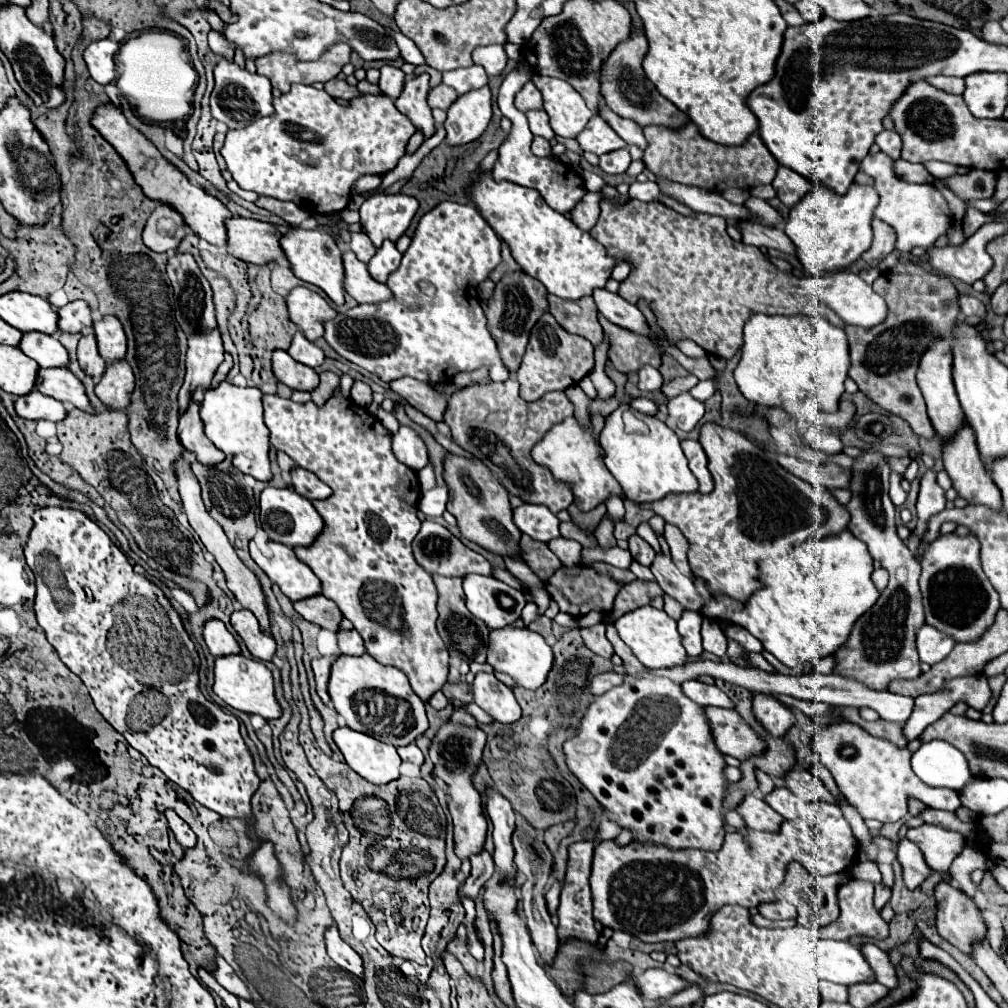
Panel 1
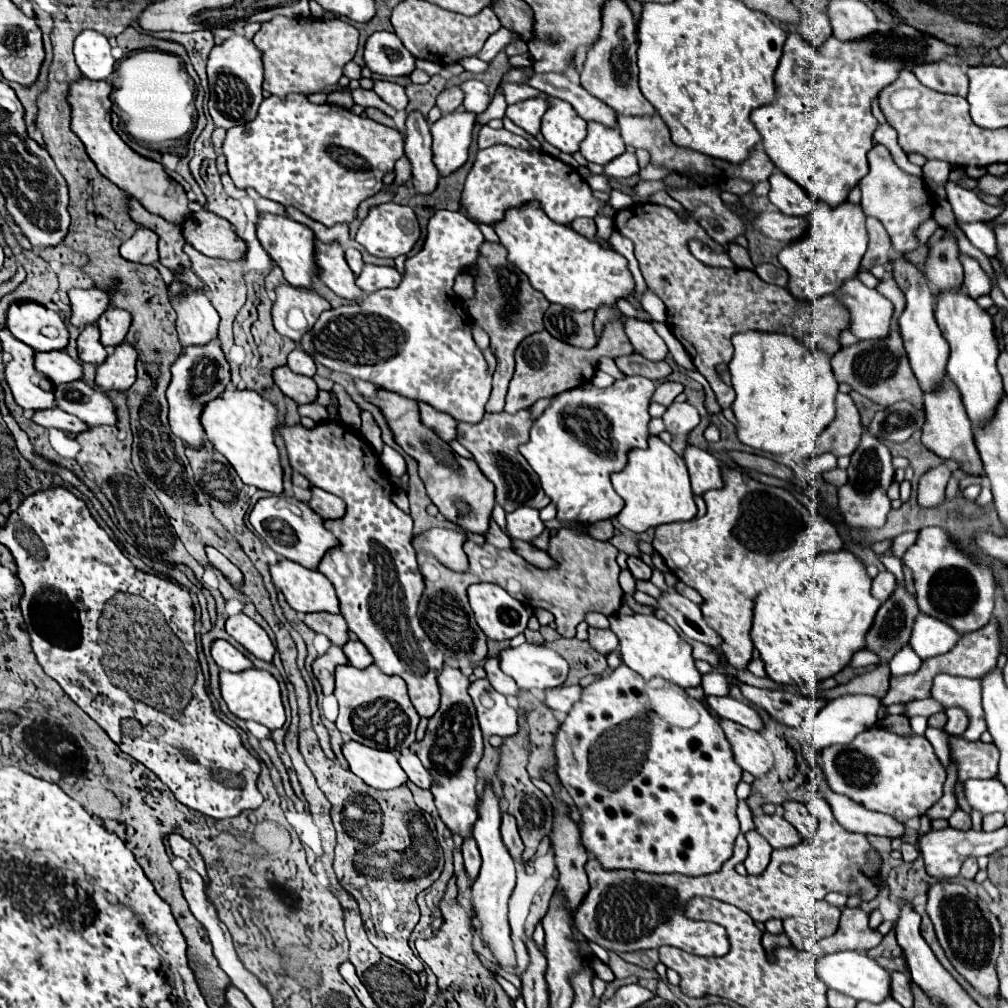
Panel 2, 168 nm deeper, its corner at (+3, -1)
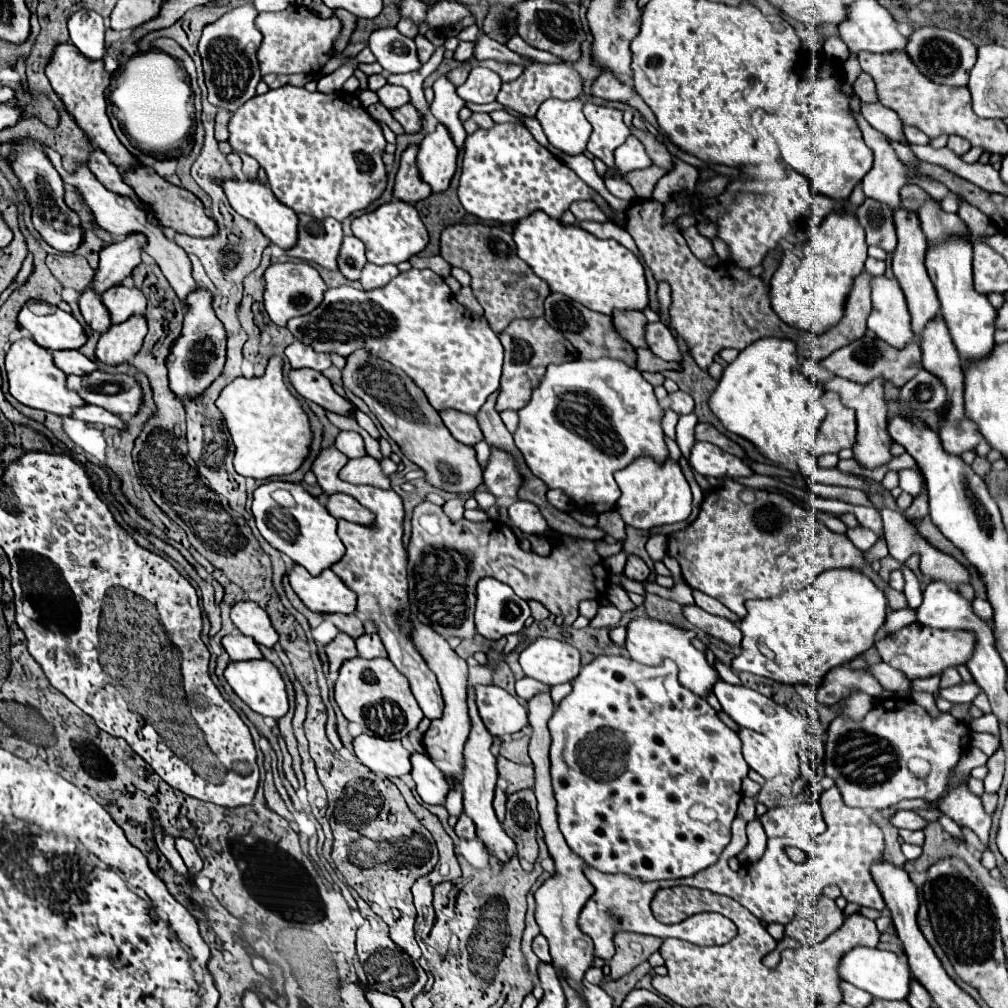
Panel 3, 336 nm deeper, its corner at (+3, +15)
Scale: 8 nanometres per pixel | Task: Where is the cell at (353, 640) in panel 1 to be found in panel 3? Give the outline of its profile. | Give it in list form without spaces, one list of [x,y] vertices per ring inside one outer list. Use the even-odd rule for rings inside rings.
[[[364,634],[356,640],[356,646],[358,646],[358,654],[362,658],[378,658],[378,656],[386,656],[386,650],[378,638],[378,634]]]

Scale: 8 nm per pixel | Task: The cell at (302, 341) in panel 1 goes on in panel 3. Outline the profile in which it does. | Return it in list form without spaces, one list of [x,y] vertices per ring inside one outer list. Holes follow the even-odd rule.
[[[294,340],[286,348],[286,356],[292,364],[292,368],[312,368],[312,370],[326,370],[332,362],[328,354],[320,354],[314,348],[308,348],[308,344],[302,344],[300,340]]]

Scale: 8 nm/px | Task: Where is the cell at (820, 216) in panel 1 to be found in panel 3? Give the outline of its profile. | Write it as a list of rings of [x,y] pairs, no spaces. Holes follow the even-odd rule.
[[[848,208],[848,212],[832,212],[832,216],[826,216],[826,220],[814,228],[808,238],[792,250],[784,250],[780,268],[774,272],[770,284],[772,284],[772,308],[776,314],[790,326],[808,330],[812,334],[822,334],[830,326],[834,326],[842,318],[842,308],[846,294],[850,292],[852,280],[864,270],[866,260],[866,240],[864,230],[860,228],[860,222],[856,222],[856,214]]]

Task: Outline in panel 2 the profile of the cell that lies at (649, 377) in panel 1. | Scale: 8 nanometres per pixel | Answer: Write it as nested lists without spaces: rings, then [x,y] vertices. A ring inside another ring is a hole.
[[[624,376],[616,380],[610,388],[594,388],[594,386],[578,386],[558,394],[552,404],[544,410],[544,414],[534,420],[530,428],[530,440],[520,446],[520,454],[538,474],[542,490],[558,508],[560,520],[580,522],[580,524],[594,524],[600,520],[608,520],[620,514],[624,502],[614,492],[610,484],[610,474],[620,472],[628,464],[628,452],[632,448],[646,448],[650,430],[648,422],[652,420],[648,406],[656,384],[644,376]]]

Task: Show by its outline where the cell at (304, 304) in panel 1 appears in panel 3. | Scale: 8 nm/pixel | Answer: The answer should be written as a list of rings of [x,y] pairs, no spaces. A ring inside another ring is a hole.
[[[306,262],[300,264],[270,264],[264,272],[264,280],[266,280],[266,292],[264,292],[264,304],[266,304],[266,312],[270,314],[270,320],[278,326],[286,326],[286,322],[290,318],[296,316],[304,316],[312,312],[320,300],[322,294],[326,292],[326,284],[322,280],[322,276],[318,274],[318,270]]]

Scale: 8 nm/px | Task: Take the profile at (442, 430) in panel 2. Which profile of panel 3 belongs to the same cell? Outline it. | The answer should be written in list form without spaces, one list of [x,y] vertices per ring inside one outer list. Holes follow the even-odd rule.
[[[450,408],[444,410],[444,412],[438,412],[438,414],[458,442],[474,446],[476,442],[482,440],[482,430],[480,430],[474,416],[468,416],[468,414],[462,414],[462,412],[452,412]]]

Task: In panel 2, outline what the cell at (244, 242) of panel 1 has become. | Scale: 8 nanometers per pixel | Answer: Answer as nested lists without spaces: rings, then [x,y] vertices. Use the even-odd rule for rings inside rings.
[[[194,210],[190,218],[180,224],[184,242],[210,258],[240,260],[246,244],[232,232],[232,224],[206,210]]]

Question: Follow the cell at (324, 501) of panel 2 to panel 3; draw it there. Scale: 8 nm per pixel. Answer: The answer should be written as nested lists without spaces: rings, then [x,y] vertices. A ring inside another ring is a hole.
[[[344,492],[324,496],[322,500],[334,518],[344,518],[344,520],[350,520],[356,524],[372,524],[372,520],[374,520],[370,510],[366,510],[358,500],[354,500],[352,496],[348,496]]]

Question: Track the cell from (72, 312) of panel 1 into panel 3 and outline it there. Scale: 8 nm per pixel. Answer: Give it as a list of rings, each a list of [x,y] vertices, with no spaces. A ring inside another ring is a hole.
[[[124,236],[122,240],[100,250],[100,264],[94,272],[90,288],[104,294],[108,288],[122,284],[142,262],[144,236]]]

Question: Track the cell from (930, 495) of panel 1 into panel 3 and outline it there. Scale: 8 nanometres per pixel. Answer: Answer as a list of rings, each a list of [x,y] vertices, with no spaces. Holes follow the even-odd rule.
[[[942,418],[938,422],[938,428],[944,450],[954,456],[960,456],[966,450],[974,450],[976,444],[982,440],[982,434],[978,432],[976,424],[968,418],[962,418],[960,422],[950,422],[948,418]]]

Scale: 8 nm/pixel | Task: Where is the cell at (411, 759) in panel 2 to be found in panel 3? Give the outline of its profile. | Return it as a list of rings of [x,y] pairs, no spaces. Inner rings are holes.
[[[412,752],[412,778],[416,782],[416,790],[424,804],[442,804],[448,794],[448,784],[442,772],[432,764],[426,754]]]

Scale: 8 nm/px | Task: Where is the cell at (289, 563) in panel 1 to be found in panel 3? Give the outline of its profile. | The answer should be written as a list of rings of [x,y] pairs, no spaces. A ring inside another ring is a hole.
[[[300,564],[288,572],[290,586],[298,598],[314,612],[344,612],[356,610],[356,594],[328,568],[320,576],[312,576]]]

